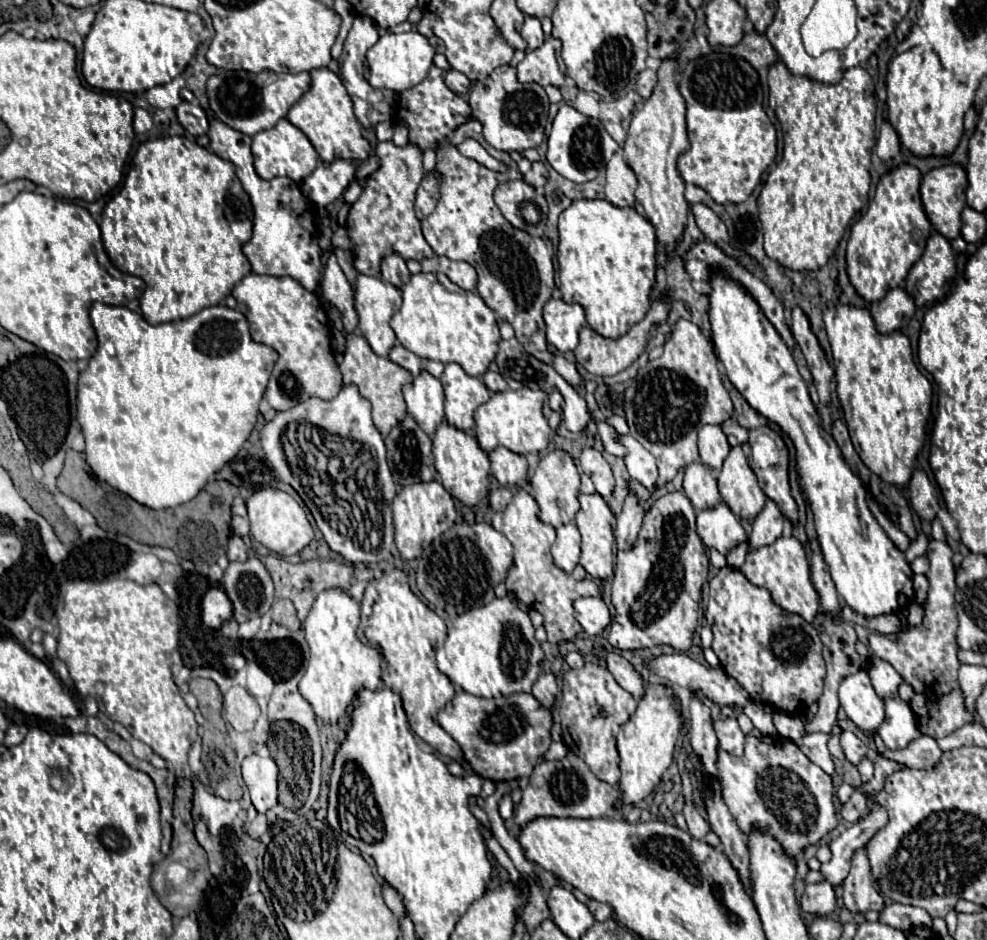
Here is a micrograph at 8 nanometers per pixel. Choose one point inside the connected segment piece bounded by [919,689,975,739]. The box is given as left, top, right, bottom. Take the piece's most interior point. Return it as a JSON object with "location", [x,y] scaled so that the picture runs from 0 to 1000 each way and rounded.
{"location":[961,759]}

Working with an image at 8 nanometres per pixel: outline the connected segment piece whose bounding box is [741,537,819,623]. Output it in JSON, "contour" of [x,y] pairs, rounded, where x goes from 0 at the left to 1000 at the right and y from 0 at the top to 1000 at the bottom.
{"contour":[[[789,571],[783,580],[757,588],[751,610],[763,622],[777,627],[781,631],[783,639],[791,648],[795,648],[799,652],[807,652],[818,663],[824,663],[826,654],[830,652],[830,633],[828,633],[824,620],[820,620],[820,597],[818,597],[814,580],[805,571]]]}

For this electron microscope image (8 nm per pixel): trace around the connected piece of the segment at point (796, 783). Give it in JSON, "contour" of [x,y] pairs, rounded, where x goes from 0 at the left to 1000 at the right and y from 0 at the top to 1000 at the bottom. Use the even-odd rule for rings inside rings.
{"contour":[[[789,782],[757,784],[755,801],[743,805],[728,799],[728,827],[733,852],[749,882],[759,890],[765,882],[775,884],[791,897],[805,916],[807,907],[832,897],[848,880],[842,827],[820,810],[820,805],[799,786]],[[777,820],[777,824],[773,824]]]}

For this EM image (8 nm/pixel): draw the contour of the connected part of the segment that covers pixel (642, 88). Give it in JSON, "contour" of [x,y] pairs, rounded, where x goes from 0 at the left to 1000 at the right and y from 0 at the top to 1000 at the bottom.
{"contour":[[[653,73],[651,78],[647,78],[645,82],[645,93],[643,97],[649,101],[649,103],[658,103],[662,99],[662,93],[666,90],[666,78],[660,76],[660,73]]]}

